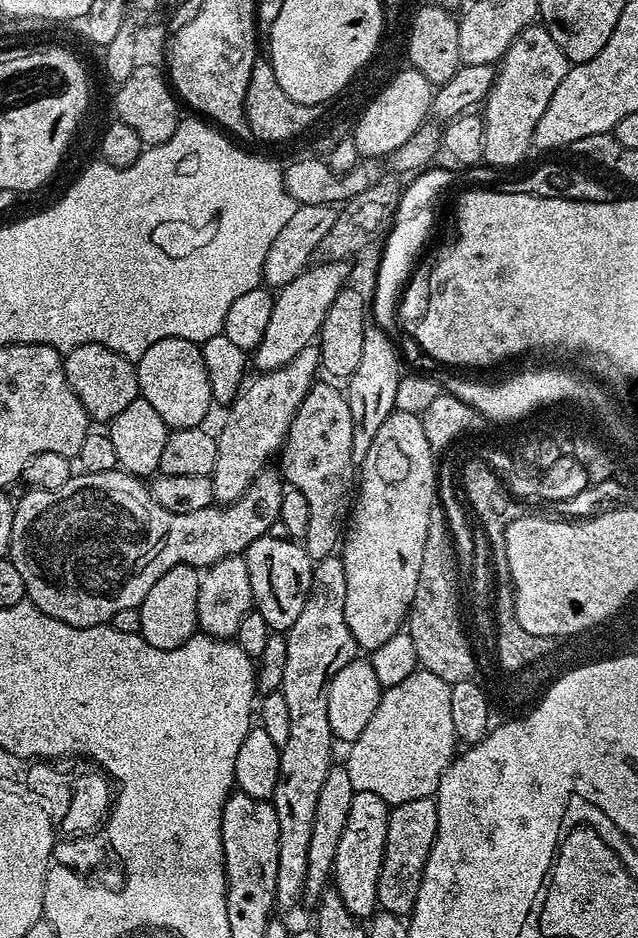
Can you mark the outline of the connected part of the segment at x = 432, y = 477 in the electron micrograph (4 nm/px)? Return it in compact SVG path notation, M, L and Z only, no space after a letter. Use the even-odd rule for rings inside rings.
M394 411L388 415L386 422L374 434L374 442L370 442L370 450L366 450L366 458L358 465L358 491L354 496L354 503L350 519L346 525L342 541L342 559L346 572L346 626L350 626L350 634L356 639L357 649L375 650L382 646L382 642L390 642L396 632L405 627L408 619L408 609L412 607L414 590L418 590L418 570L422 566L422 550L426 547L426 526L430 526L430 510L437 507L438 491L436 492L436 476L438 477L438 456L426 442L426 430L422 430L420 416Z

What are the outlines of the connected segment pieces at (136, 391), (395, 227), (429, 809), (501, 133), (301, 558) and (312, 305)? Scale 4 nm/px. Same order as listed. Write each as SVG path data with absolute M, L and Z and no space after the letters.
M83 344L73 352L64 356L64 373L68 379L68 385L74 390L74 394L82 402L89 421L104 420L110 422L130 402L134 402L140 396L140 383L136 377L136 364L133 361L114 354L101 344Z
M429 166L422 172L417 172L411 177L412 180L407 185L403 185L400 193L400 205L396 214L391 220L390 227L383 237L384 249L380 252L380 265L376 268L376 285L370 292L370 316L375 324L384 332L391 333L392 327L396 324L396 303L400 300L400 287L408 280L408 275L412 272L412 267L416 264L416 259L420 256L420 251L424 248L424 243L428 240L428 235L432 232L432 227L436 224L436 207L440 204L440 195L452 184L452 176L444 168Z
M431 796L402 802L389 811L382 874L378 878L378 905L383 911L401 918L411 917L418 898L418 886L422 886L422 874L437 834L438 810Z
M535 22L522 29L514 38L504 56L498 61L492 88L482 105L484 117L483 163L496 168L512 168L533 147L532 135L538 126L538 118L546 114L558 82L566 78L570 62L566 54L550 38L543 23Z
M267 535L253 542L243 553L243 558L250 570L250 590L255 611L266 618L273 633L287 633L288 628L298 622L298 614L302 614L302 606L306 606L312 585L314 562L308 557L307 547L293 539L283 541Z
M344 262L313 263L305 268L302 274L298 274L298 278L294 278L275 293L270 310L270 323L266 326L266 334L262 334L262 342L254 349L254 364L255 367L257 364L257 369L260 372L281 368L286 362L290 362L290 358L294 358L294 354L309 347L319 337L320 327L326 318L326 310L330 310L330 302L334 302L336 295L346 286L347 280L344 279L348 276L347 266L348 264Z

